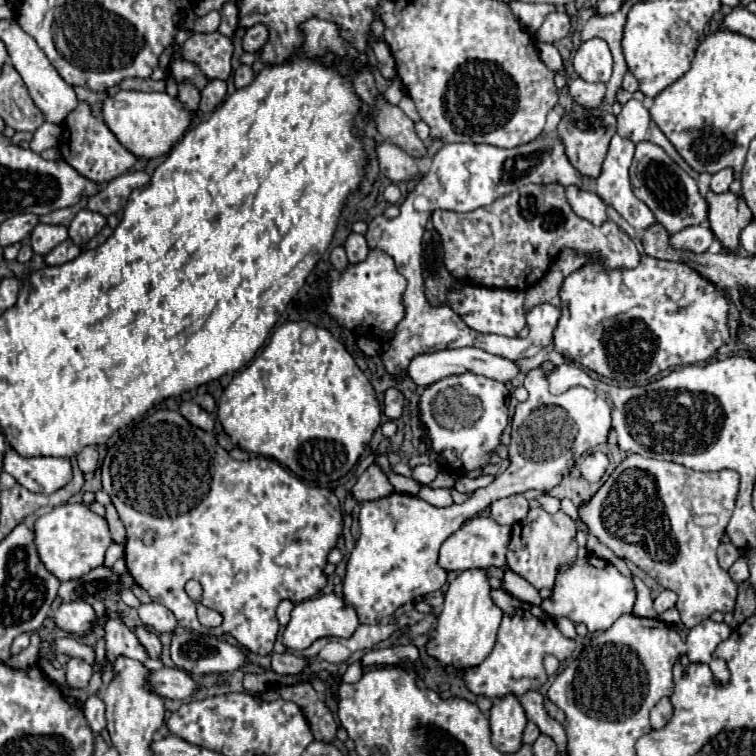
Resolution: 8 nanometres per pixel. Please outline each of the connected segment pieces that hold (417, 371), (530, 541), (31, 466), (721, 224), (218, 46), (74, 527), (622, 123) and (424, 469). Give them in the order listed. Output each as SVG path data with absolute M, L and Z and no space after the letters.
M456 348L456 350L436 350L436 352L424 352L424 354L418 354L410 360L408 364L408 376L414 380L414 384L418 386L430 386L434 384L436 380L442 380L446 376L454 376L454 374L464 374L464 372L474 372L474 374L480 374L480 376L486 376L486 378L492 378L492 380L498 380L498 382L508 382L512 380L516 374L518 374L518 368L512 360L508 358L500 358L500 356L494 356L494 354L488 354L480 348Z
M532 508L524 522L512 526L508 566L516 570L516 574L526 578L534 588L552 588L552 582L556 580L556 566L560 566L560 562L574 562L576 552L576 522L562 510L558 510L556 514L548 514L542 508Z
M14 450L6 452L4 470L14 476L18 484L38 494L52 494L72 480L72 466L68 458L24 458Z
M708 190L706 202L708 202L708 220L712 232L722 242L724 248L736 250L740 240L740 230L748 222L752 222L752 212L746 206L744 198L732 190L722 194Z
M220 32L192 34L182 44L182 56L190 62L196 62L210 80L230 78L232 52L234 52L232 42L228 42L228 38L224 38Z
M86 504L56 506L48 514L38 516L32 524L32 530L34 530L34 544L38 550L40 562L60 582L80 580L90 570L102 566L104 552L112 544L106 520L96 516L90 508L86 508Z
M628 100L618 114L618 134L622 138L630 138L632 142L642 142L646 138L646 130L650 124L650 114L638 100Z
M416 466L412 470L412 478L422 484L430 484L436 478L436 474L438 474L438 470L434 466Z

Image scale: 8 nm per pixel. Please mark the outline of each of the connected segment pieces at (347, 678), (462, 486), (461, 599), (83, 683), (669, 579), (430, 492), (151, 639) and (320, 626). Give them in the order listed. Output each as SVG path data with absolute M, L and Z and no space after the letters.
M354 662L354 664L350 664L348 670L344 672L344 682L348 682L348 684L358 682L358 680L362 678L362 674L364 674L364 666L362 666L362 662Z
M466 475L460 476L455 480L455 488L461 493L472 493L474 490L488 486L494 481L492 475L483 475L481 477L470 479Z
M464 570L444 594L444 606L426 644L426 652L436 658L442 668L454 668L456 672L474 668L492 652L500 620L502 610L490 598L486 570Z
M72 658L66 666L66 678L70 688L86 688L92 678L92 666L80 658Z
M628 454L626 460L622 464L616 466L616 470L610 474L610 478L600 486L600 490L584 504L578 506L578 520L584 522L588 526L588 532L592 536L596 536L604 546L608 546L616 556L622 556L624 560L630 560L634 562L638 568L642 568L648 576L652 576L662 588L666 590L674 590L678 594L678 602L676 602L676 608L680 612L680 620L686 628L694 628L698 622L706 620L712 612L720 610L722 614L726 612L732 612L734 610L734 604L736 604L736 582L728 576L726 570L720 568L718 564L718 558L716 558L716 548L722 540L722 534L726 530L726 524L734 512L734 502L736 502L736 494L738 494L738 484L740 484L740 476L738 472L734 470L718 470L718 472L696 472L696 470L690 470L686 466L680 466L680 464L674 464L674 462L660 462L660 460L654 460L654 458L644 458L644 456L638 456L638 454Z
M422 486L418 496L422 500L426 500L428 504L432 506L452 506L452 496L450 496L450 490L444 490L444 488L430 488L430 486Z
M134 628L134 634L138 636L138 640L144 644L144 648L148 650L148 654L152 658L160 658L160 650L162 650L162 644L160 644L160 638L158 634L152 634L148 628Z
M326 594L326 596L316 596L310 600L304 600L300 604L294 606L292 610L292 618L288 622L288 626L284 628L282 634L282 644L288 650L304 650L308 648L314 640L322 638L322 636L338 636L338 638L350 638L358 626L358 618L356 612L352 610L352 606L348 606L342 598L338 598L336 594Z

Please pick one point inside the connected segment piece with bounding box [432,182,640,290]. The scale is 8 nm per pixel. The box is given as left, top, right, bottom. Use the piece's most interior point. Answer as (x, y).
(510, 244)

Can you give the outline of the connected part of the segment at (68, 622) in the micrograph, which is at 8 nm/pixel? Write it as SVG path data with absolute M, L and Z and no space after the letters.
M68 602L68 604L60 604L60 608L54 612L54 620L58 628L70 634L84 632L94 624L96 612L88 602Z

